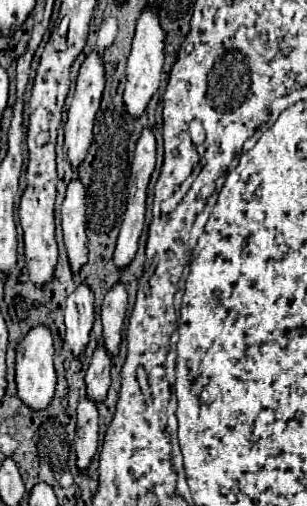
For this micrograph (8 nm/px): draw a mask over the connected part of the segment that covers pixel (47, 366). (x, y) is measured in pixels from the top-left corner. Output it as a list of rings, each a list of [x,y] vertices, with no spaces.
[[[46,325],[32,327],[16,347],[16,385],[18,397],[32,409],[44,409],[56,387],[56,373],[54,373],[54,339]]]

